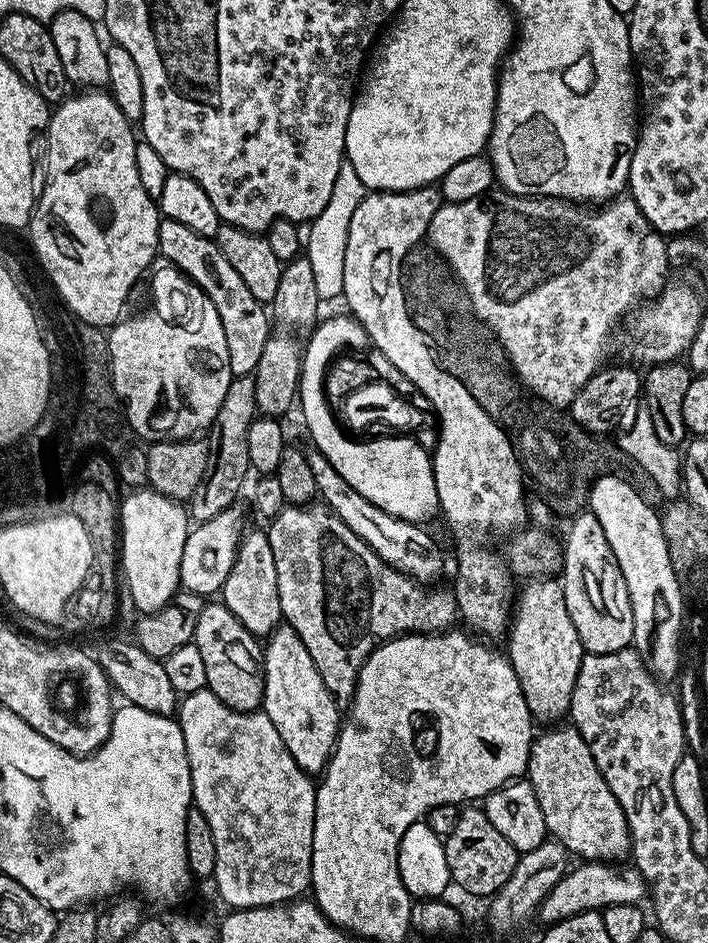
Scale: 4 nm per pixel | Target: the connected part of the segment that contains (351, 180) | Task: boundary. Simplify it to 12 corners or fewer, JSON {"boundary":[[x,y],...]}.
{"boundary":[[354,166],[338,170],[326,210],[306,232],[321,301],[344,295],[350,218],[366,189]]}

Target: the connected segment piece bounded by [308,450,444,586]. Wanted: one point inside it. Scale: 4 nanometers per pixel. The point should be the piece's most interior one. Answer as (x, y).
(408, 547)

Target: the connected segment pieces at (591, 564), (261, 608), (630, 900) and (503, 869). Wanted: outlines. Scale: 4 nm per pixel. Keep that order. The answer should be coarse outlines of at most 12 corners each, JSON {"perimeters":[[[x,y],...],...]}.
{"perimeters":[[[590,510],[563,537],[562,583],[585,653],[632,644],[618,558]],[[263,527],[240,537],[222,603],[254,637],[280,627]],[[580,862],[540,903],[541,925],[611,904],[640,904],[624,862]],[[483,807],[443,837],[451,883],[491,898],[518,853]]]}

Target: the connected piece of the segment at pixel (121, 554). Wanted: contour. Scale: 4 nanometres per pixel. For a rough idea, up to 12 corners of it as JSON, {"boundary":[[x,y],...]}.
{"boundary":[[148,486],[118,504],[137,613],[181,591],[188,509]]}

